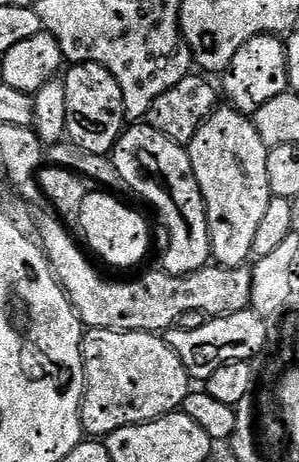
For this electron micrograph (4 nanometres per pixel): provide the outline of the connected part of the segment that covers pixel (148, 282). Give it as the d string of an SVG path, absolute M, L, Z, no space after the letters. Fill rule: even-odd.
M50 218L40 221L38 238L51 268L55 270L55 276L67 290L84 328L163 333L174 328L184 313L200 311L208 317L214 317L241 313L251 306L253 277L250 266L208 265L188 275L171 275L168 271L156 269L140 279L114 283L111 279L102 279L95 272L94 265L83 256L84 248L79 248L74 237L67 232L70 230L58 218Z

